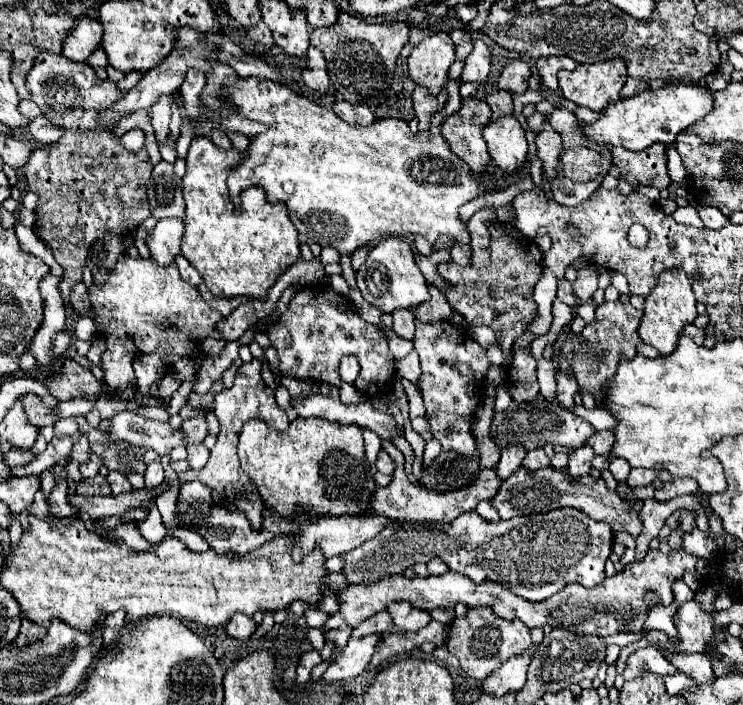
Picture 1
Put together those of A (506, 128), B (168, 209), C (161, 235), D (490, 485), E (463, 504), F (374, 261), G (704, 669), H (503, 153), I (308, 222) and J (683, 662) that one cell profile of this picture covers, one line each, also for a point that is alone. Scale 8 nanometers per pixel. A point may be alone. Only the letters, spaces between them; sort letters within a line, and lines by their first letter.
A H
B
C
D E
F
G J
I

